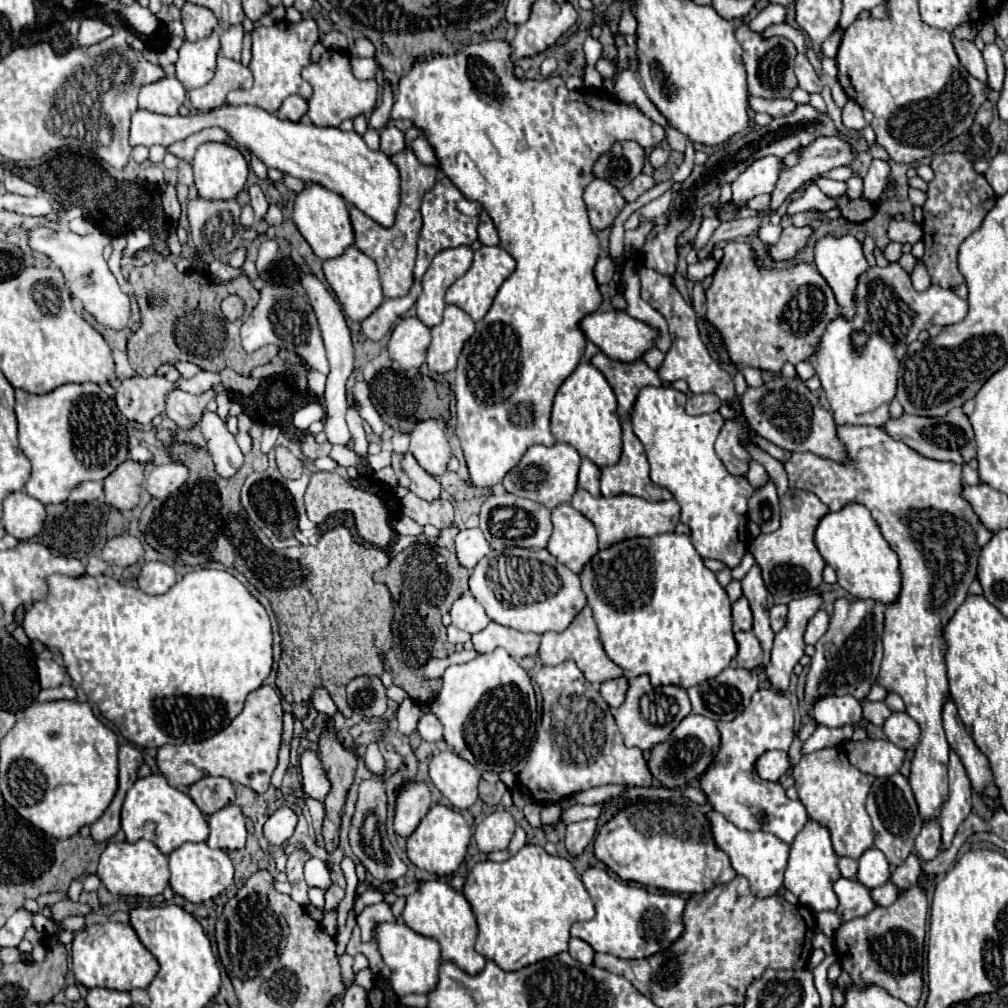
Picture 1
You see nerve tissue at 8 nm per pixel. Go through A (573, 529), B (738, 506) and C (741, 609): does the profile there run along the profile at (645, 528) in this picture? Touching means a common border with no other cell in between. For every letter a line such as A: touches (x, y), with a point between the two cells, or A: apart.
A: touches (589, 520)
B: touches (679, 506)
C: apart

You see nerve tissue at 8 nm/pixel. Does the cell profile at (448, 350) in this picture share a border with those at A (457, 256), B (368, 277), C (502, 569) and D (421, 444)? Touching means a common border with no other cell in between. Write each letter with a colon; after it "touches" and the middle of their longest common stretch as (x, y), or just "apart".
A: touches (441, 319)
B: apart
C: apart
D: apart

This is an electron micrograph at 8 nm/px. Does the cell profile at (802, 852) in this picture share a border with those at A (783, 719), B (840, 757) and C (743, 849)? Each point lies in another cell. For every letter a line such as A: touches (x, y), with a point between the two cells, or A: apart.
A: touches (800, 832)
B: touches (829, 835)
C: touches (785, 868)

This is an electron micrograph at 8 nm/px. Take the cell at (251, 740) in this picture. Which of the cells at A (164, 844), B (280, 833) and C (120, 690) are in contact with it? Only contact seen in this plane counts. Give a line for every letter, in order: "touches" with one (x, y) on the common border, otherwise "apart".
A: touches (170, 784)
B: apart
C: touches (214, 734)

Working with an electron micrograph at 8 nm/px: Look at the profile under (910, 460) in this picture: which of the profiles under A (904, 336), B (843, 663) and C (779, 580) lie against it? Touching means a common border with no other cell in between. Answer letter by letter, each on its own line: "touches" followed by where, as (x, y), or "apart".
A: touches (860, 424)
B: touches (881, 644)
C: touches (815, 494)

